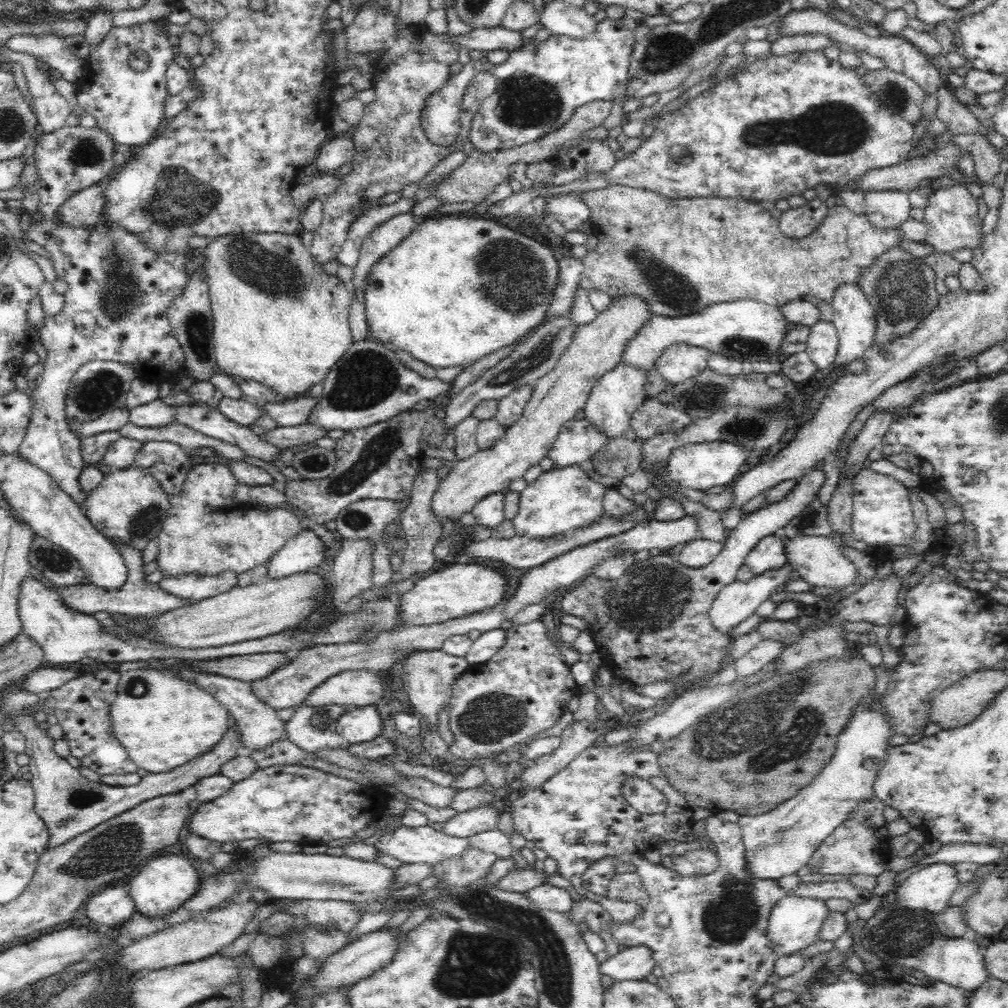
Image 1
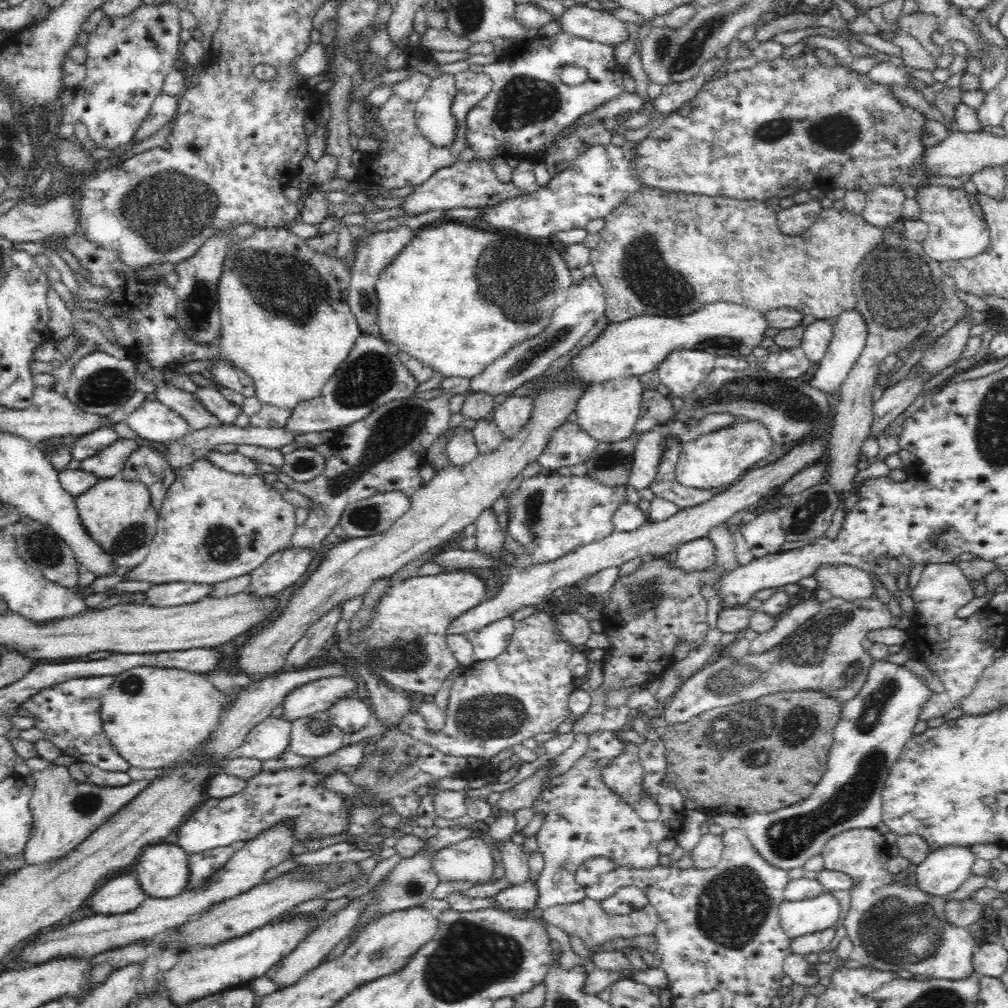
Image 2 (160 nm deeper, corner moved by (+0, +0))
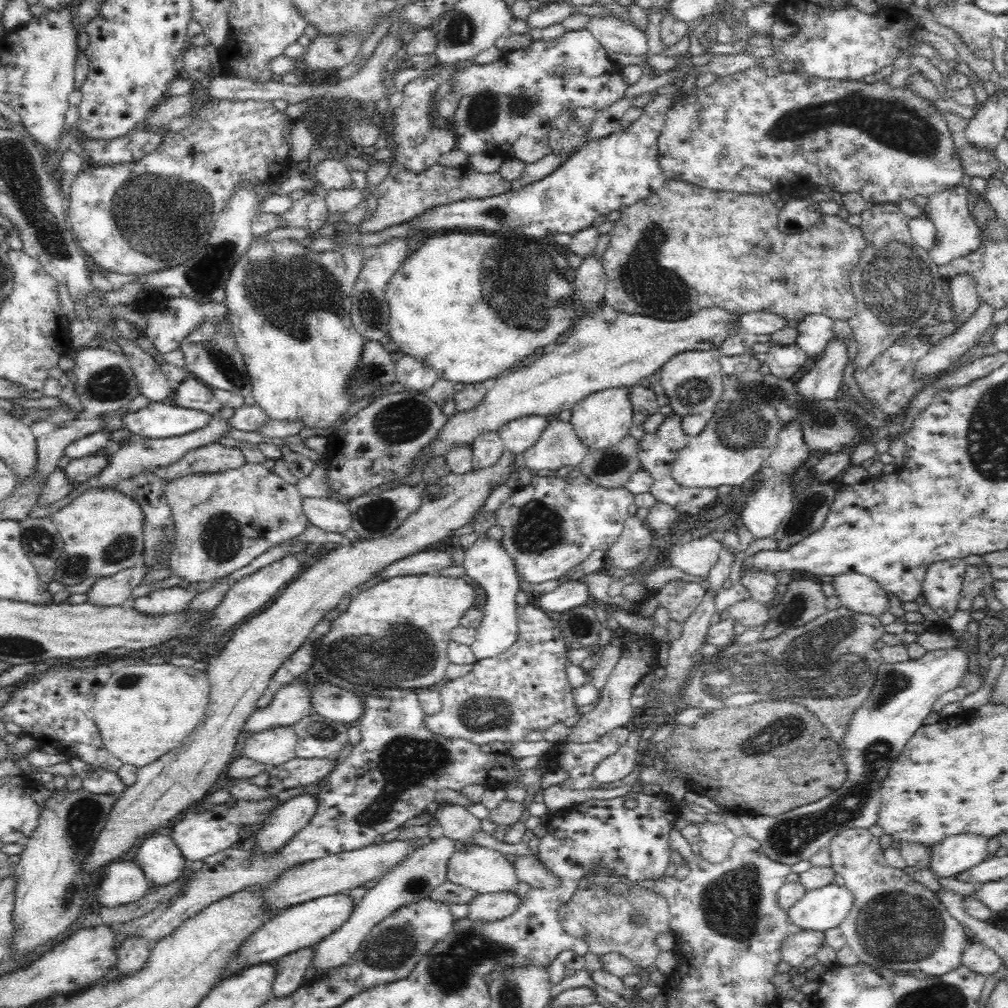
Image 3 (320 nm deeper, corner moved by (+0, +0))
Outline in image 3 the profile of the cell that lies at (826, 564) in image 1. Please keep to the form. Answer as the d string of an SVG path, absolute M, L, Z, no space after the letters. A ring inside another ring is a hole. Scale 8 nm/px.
M849 572L835 576L833 585L842 606L858 614L879 618L889 609L888 592L869 576Z

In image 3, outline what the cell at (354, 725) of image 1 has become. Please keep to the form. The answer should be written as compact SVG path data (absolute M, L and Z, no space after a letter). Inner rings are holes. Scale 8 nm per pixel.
M313 681L310 686L310 703L314 712L330 720L345 723L358 723L363 714L363 701L352 694L352 690L327 682Z

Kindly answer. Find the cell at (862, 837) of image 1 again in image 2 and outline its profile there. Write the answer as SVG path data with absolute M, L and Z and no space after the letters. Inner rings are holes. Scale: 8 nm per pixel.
M858 828L840 832L827 842L821 855L824 857L824 869L834 869L850 876L850 909L842 919L846 936L852 941L853 949L849 960L860 965L880 971L890 971L913 976L925 975L930 979L948 978L960 980L973 974L972 958L976 943L966 928L952 924L945 915L946 903L944 897L934 897L924 893L918 882L905 885L894 881L888 871L887 863L890 858L889 845L884 836L875 828Z

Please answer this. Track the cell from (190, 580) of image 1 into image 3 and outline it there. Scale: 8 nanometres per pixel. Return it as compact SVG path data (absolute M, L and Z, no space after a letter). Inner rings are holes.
M181 585L166 589L158 588L150 591L146 596L130 600L128 605L144 615L180 613L190 604L196 593L192 589L184 589Z

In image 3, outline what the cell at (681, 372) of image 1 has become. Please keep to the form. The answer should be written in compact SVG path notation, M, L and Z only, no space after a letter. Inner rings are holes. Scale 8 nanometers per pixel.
M713 351L680 352L668 360L658 371L665 395L675 414L684 418L687 415L700 415L704 412L714 413L723 395L722 368Z

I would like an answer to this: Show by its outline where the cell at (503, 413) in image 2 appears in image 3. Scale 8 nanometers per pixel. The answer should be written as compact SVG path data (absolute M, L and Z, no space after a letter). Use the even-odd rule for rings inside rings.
M522 416L518 420L510 420L498 433L506 450L522 455L534 446L548 424L548 418L544 416Z

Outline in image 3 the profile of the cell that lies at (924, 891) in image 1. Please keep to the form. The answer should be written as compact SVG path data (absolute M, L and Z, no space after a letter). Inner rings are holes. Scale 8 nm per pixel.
M974 833L944 838L931 848L932 873L951 878L987 860L988 839Z

